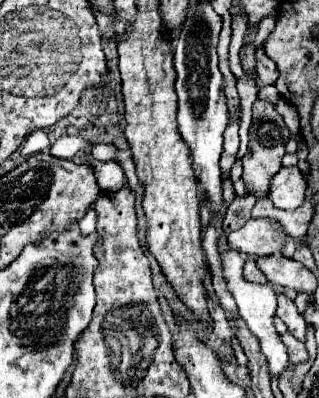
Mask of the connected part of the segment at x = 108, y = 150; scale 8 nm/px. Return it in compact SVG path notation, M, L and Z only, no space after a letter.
M99 143L99 145L91 145L91 155L95 159L103 159L103 161L111 161L117 157L117 149L113 145L105 145L105 143Z

